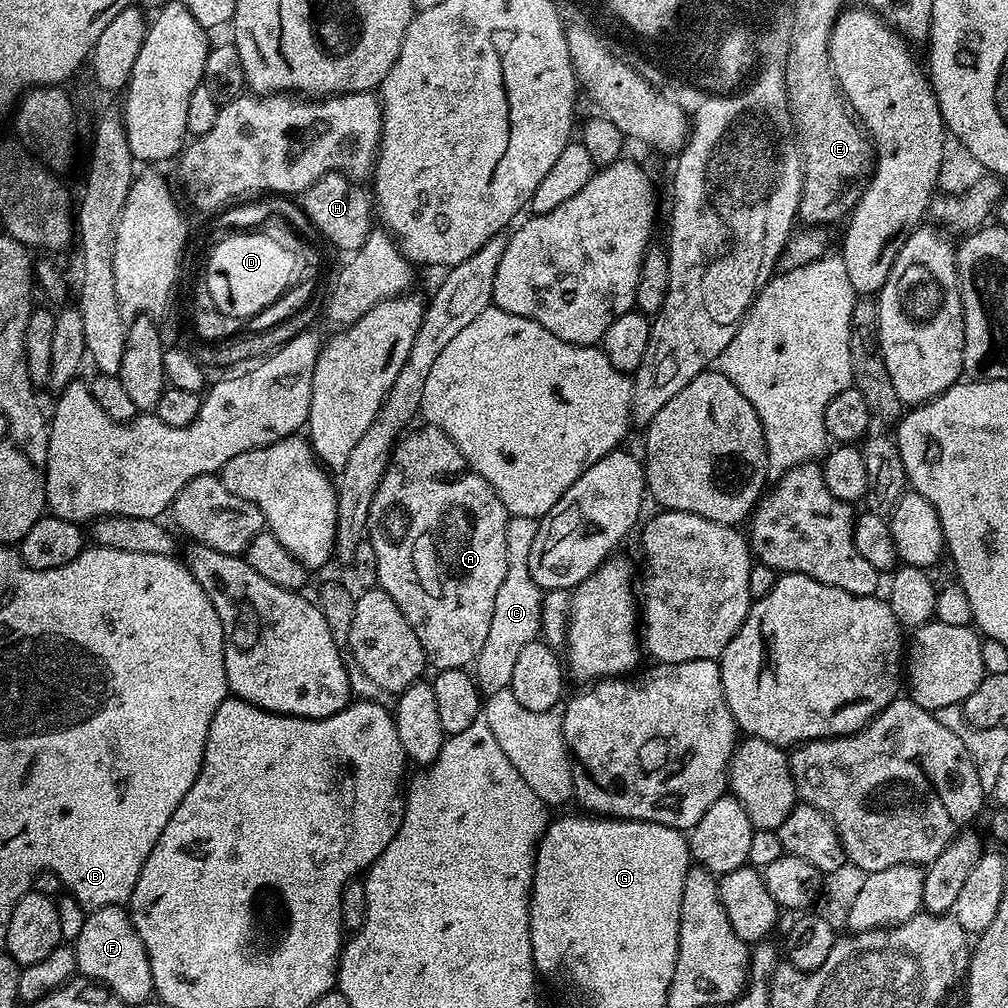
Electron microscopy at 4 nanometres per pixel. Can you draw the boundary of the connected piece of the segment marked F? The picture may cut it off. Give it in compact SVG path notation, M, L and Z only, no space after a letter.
M123 907L94 908L85 915L82 934L74 942L76 971L81 977L99 982L126 1006L140 1004L153 995L150 962L146 946L132 925L131 915Z

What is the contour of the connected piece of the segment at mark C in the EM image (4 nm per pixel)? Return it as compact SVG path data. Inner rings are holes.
M509 517L506 528L506 575L498 586L494 600L494 615L490 620L489 633L485 645L474 661L474 675L481 693L492 695L505 691L512 683L515 659L522 647L539 637L541 626L541 602L543 589L530 574L530 552L533 550L534 536L537 534L539 521Z

